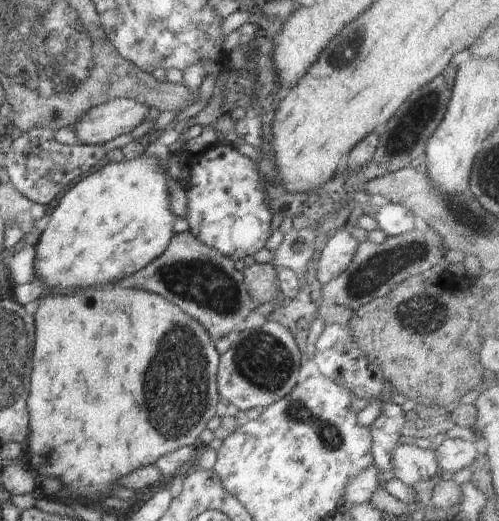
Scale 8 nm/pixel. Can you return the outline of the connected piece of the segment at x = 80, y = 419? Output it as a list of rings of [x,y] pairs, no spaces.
[[[108,284],[108,286],[104,286],[104,288],[79,289],[78,291],[73,291],[72,293],[44,293],[38,300],[39,307],[33,316],[35,322],[35,343],[32,357],[32,384],[30,384],[30,392],[27,400],[27,407],[30,414],[30,434],[24,446],[25,455],[23,457],[23,461],[39,479],[52,476],[52,478],[60,480],[62,486],[68,487],[68,490],[70,490],[70,494],[73,498],[82,496],[82,498],[88,498],[88,500],[96,500],[97,502],[100,502],[104,500],[104,498],[110,497],[106,495],[108,492],[112,492],[112,490],[116,490],[118,487],[120,487],[119,480],[123,476],[134,472],[137,468],[154,465],[155,461],[157,461],[159,458],[162,458],[168,453],[178,450],[179,448],[192,446],[200,447],[200,434],[202,434],[204,429],[207,428],[208,421],[216,416],[216,405],[218,402],[222,401],[220,393],[217,389],[217,368],[219,365],[219,354],[218,351],[216,351],[213,340],[209,337],[206,329],[202,328],[200,322],[194,320],[194,318],[190,318],[190,316],[188,316],[185,312],[181,311],[181,308],[178,308],[178,306],[172,304],[172,302],[169,300],[162,298],[160,295],[148,292],[144,289],[124,290],[124,288],[120,288],[120,286],[112,286],[112,284]]]

